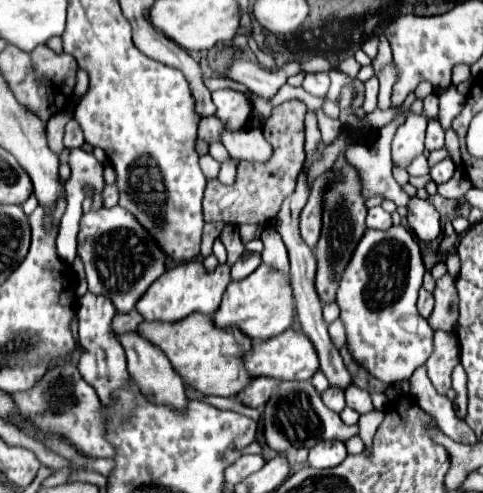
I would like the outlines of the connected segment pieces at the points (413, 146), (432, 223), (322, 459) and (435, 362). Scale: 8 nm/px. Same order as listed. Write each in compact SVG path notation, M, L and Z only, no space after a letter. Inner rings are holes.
M410 114L402 126L398 126L396 136L392 140L392 162L406 168L412 158L422 154L424 150L424 132L426 132L426 116Z
M410 200L408 224L422 242L434 242L440 236L440 218L428 200Z
M324 440L316 444L310 450L308 456L308 466L312 468L332 468L336 464L342 464L346 458L346 446L340 440Z
M438 330L434 334L434 344L434 354L426 362L426 370L434 388L440 394L446 394L446 390L450 388L450 372L460 362L458 342L450 332Z

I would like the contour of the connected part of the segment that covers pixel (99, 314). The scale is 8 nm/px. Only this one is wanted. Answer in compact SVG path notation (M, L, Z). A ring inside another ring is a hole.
M87 292L78 302L78 342L82 346L82 356L78 362L78 370L82 378L98 392L102 404L110 404L110 392L124 386L130 378L126 370L126 356L124 348L118 344L118 336L112 330L112 318L116 316L116 308L112 300L106 296L94 295Z

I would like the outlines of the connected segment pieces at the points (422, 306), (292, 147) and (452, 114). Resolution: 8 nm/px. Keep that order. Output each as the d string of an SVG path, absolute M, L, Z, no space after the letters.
M422 288L420 290L420 298L418 298L418 312L424 318L428 318L432 314L432 308L434 308L434 296Z
M290 100L272 110L272 116L264 120L262 134L272 144L274 154L266 162L238 162L236 180L232 186L224 186L218 178L208 180L204 192L204 220L206 222L224 222L232 226L242 224L270 224L284 198L296 190L296 176L304 170L304 114L306 106L298 100Z
M450 86L450 90L444 92L444 96L440 98L440 114L438 114L438 122L442 124L444 130L450 130L452 120L460 114L464 106L464 100L466 98L454 86Z

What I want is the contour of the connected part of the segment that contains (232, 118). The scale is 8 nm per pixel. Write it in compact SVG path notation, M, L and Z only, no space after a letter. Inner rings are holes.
M232 88L212 92L212 100L216 104L216 116L230 130L242 128L252 112L252 104L248 102L248 98Z

